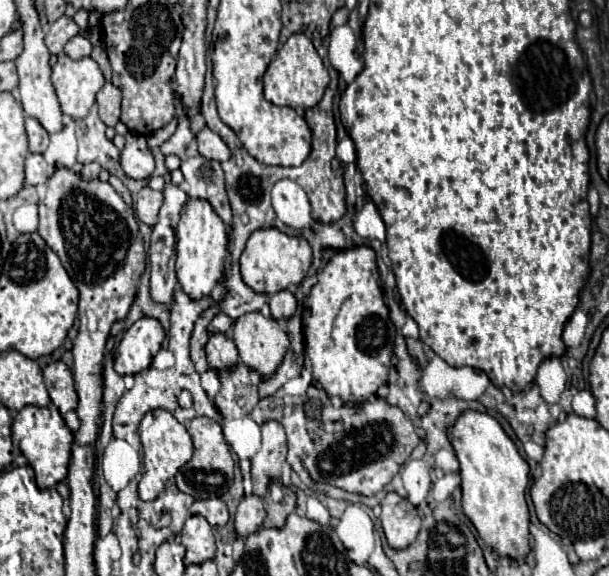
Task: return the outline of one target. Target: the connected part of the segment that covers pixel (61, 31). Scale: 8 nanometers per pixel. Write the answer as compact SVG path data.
M62 16L52 24L50 32L46 34L46 48L50 50L50 54L62 54L64 44L72 36L76 36L78 32L80 32L80 28L76 26L76 22L72 18L68 18L68 16Z

